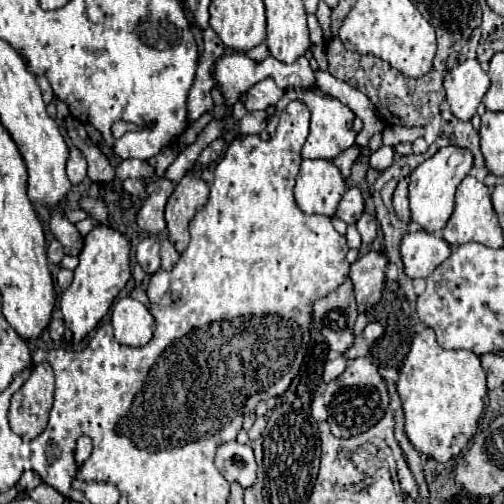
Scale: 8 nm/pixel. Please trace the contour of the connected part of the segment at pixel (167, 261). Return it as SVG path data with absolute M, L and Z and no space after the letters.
M164 239L164 241L162 241L160 255L162 255L162 269L166 269L166 271L170 271L170 269L174 267L174 263L180 259L178 251L174 249L174 245L172 245L168 239Z

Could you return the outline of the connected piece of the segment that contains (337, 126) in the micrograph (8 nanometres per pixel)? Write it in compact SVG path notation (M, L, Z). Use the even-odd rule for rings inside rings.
M288 89L284 93L284 97L278 101L276 111L284 109L284 103L290 103L292 99L302 99L302 103L308 105L310 113L312 113L312 121L310 121L310 135L302 148L301 156L303 159L328 159L332 161L334 157L338 157L342 151L346 151L348 147L354 145L356 141L356 131L352 127L354 121L354 113L350 107L346 107L344 103L340 103L334 97L322 95L320 91L304 91L304 89Z

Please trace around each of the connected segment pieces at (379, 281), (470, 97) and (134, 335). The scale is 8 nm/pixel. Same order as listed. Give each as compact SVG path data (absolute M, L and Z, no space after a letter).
M370 251L352 263L350 279L354 283L354 295L358 303L358 313L368 313L374 303L382 297L384 277L386 277L388 259L384 253Z
M466 59L444 77L446 101L450 111L460 121L470 121L482 103L490 79L476 59Z
M122 297L112 307L112 327L118 343L142 347L154 335L154 317L140 301Z

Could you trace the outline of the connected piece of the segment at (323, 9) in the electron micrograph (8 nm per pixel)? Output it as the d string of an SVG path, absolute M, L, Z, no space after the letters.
M320 1L320 5L318 5L318 11L316 11L316 17L318 17L318 23L320 23L320 27L322 27L322 31L324 31L324 39L328 41L328 37L330 37L330 13L332 13L332 9L328 7L324 1Z

